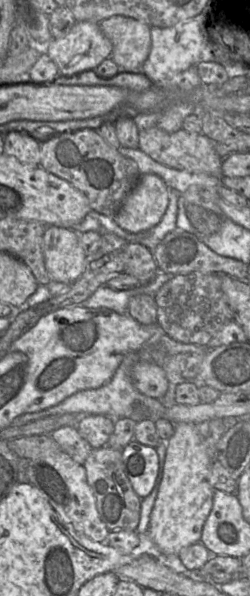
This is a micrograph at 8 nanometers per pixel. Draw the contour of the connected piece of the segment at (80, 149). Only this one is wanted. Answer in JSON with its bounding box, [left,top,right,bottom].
[40,129,141,216]

